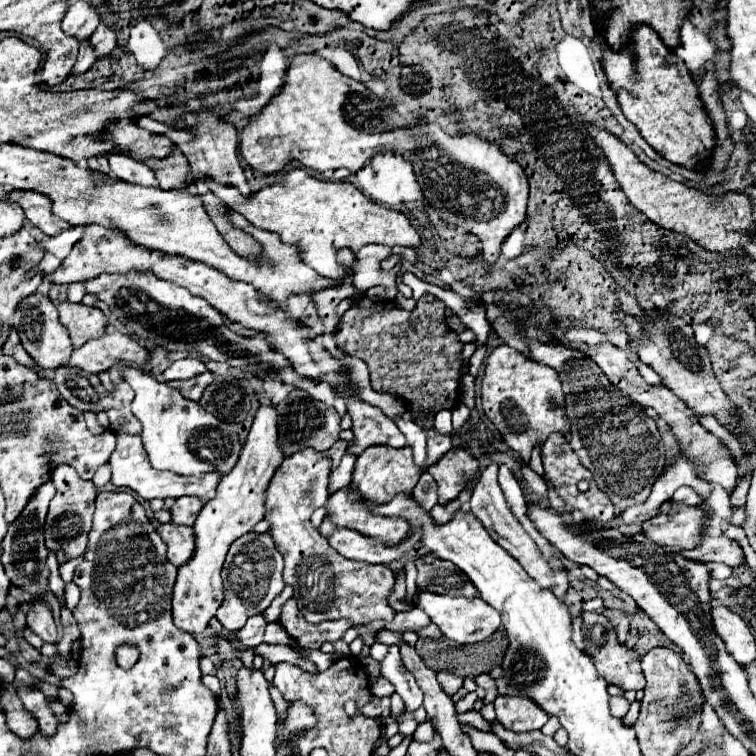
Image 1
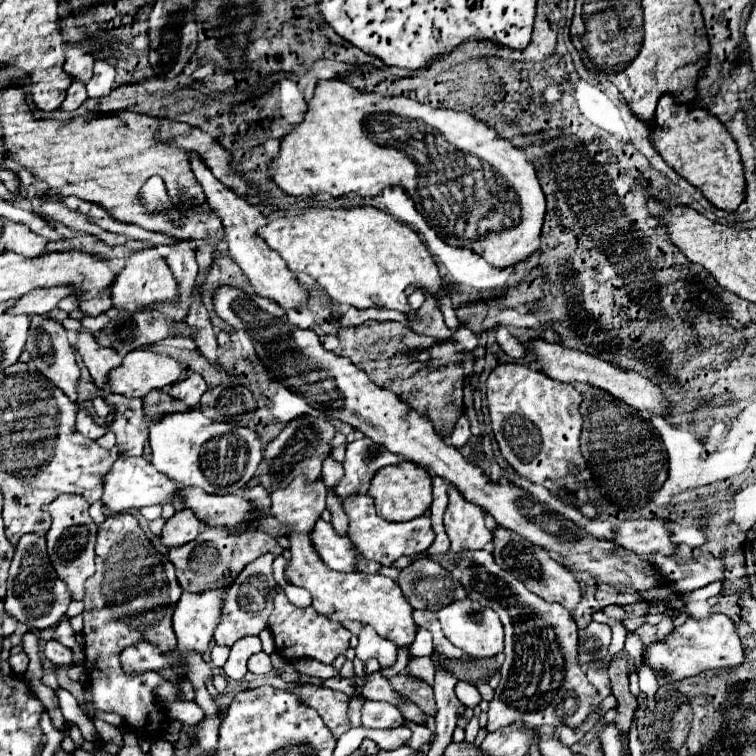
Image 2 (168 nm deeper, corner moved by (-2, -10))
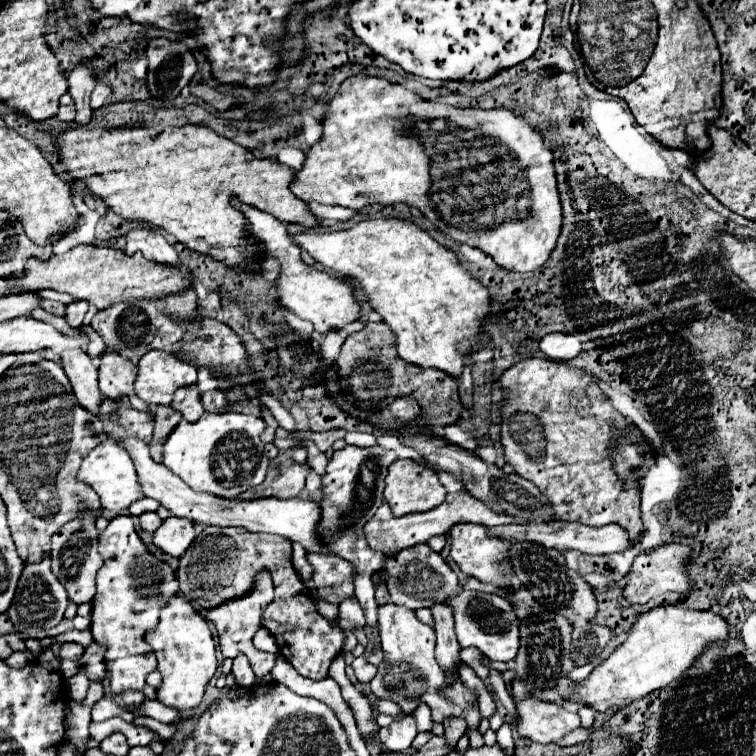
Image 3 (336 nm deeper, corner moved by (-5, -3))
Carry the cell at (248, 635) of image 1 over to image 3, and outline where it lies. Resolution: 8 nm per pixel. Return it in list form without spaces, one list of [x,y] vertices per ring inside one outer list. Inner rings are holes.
[[[236,656],[234,666],[232,666],[232,674],[234,674],[236,686],[240,686],[240,688],[250,688],[256,684],[256,676],[254,676],[252,666],[246,656]]]

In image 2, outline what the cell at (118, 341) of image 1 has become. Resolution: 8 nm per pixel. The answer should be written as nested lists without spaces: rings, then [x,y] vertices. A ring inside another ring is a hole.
[[[135,349],[123,357],[123,363],[109,371],[107,391],[129,397],[145,397],[151,389],[163,389],[181,377],[179,363],[163,353]]]

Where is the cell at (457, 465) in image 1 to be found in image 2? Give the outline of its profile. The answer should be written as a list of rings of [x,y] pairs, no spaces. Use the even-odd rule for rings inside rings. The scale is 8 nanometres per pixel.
[[[449,485],[449,505],[445,509],[443,523],[451,539],[451,561],[455,561],[463,549],[483,549],[491,543],[491,531],[485,527],[483,509],[465,501],[453,485]]]

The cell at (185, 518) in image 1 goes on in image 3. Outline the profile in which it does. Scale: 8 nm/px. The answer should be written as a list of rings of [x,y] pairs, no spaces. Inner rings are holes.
[[[168,518],[162,522],[162,526],[154,532],[154,546],[158,546],[162,552],[180,558],[188,546],[194,540],[194,524],[190,520],[180,518]]]

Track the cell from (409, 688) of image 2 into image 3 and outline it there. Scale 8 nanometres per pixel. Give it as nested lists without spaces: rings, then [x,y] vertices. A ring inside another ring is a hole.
[[[452,718],[443,724],[446,742],[450,747],[455,748],[458,740],[465,734],[467,724],[462,718]]]

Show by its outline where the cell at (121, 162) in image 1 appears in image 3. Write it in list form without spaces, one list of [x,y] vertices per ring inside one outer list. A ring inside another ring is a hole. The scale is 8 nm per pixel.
[[[192,288],[164,300],[120,300],[100,310],[92,318],[92,328],[104,338],[110,350],[126,358],[140,358],[150,350],[166,350],[170,344],[178,342],[184,336],[184,324],[192,320],[196,306],[198,300]]]

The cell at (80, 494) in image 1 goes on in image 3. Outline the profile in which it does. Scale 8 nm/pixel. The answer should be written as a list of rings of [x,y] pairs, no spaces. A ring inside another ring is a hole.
[[[80,512],[80,516],[62,526],[52,536],[52,572],[68,592],[70,602],[84,604],[96,594],[96,572],[102,568],[102,556],[98,554],[98,532],[94,526],[96,518],[92,512]]]

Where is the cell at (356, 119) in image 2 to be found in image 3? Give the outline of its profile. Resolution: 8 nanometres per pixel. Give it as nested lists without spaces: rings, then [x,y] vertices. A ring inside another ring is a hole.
[[[356,74],[346,78],[340,84],[340,90],[336,92],[334,100],[328,104],[328,112],[324,118],[324,136],[318,144],[314,144],[306,152],[306,164],[298,172],[296,180],[292,182],[292,192],[304,200],[304,202],[318,202],[318,204],[338,204],[344,208],[352,208],[356,212],[362,212],[366,206],[382,204],[382,206],[394,206],[394,204],[408,204],[420,210],[430,222],[438,224],[440,228],[446,226],[446,234],[454,232],[454,240],[480,248],[484,254],[492,256],[494,262],[500,268],[512,270],[512,272],[532,272],[540,268],[548,256],[552,254],[556,240],[562,230],[562,204],[556,184],[556,170],[554,170],[554,154],[544,144],[542,134],[528,124],[524,118],[514,116],[512,110],[480,110],[480,108],[454,108],[448,104],[428,102],[418,96],[408,96],[400,102],[394,100],[394,84],[368,74]]]

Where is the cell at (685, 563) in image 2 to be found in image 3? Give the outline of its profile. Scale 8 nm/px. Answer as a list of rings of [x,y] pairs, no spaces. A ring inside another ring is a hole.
[[[664,544],[654,552],[642,552],[634,558],[622,596],[632,604],[646,604],[664,592],[686,592],[688,590],[688,556],[692,550],[680,544]]]

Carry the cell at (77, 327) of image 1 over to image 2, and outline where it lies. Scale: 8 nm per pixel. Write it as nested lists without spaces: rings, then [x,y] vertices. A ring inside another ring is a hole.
[[[81,329],[77,333],[77,341],[75,341],[75,349],[77,353],[83,357],[83,363],[87,365],[91,377],[95,379],[97,387],[105,385],[107,373],[117,367],[117,363],[121,363],[121,355],[117,351],[113,351],[113,347],[103,347],[97,343],[97,333],[89,333],[85,329]]]

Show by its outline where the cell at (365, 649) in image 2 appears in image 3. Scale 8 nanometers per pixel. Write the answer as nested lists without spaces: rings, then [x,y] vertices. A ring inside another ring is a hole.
[[[344,446],[342,450],[334,452],[330,458],[326,472],[322,476],[322,498],[318,500],[320,506],[320,522],[318,522],[318,540],[328,546],[328,550],[354,566],[354,586],[356,586],[356,598],[360,600],[360,606],[366,614],[366,624],[376,628],[378,622],[378,604],[374,600],[374,584],[370,576],[380,570],[384,562],[382,552],[374,552],[366,538],[364,538],[364,524],[376,514],[376,510],[384,502],[384,478],[388,474],[388,466],[396,460],[394,452],[372,446],[372,448],[358,448],[358,446]]]

